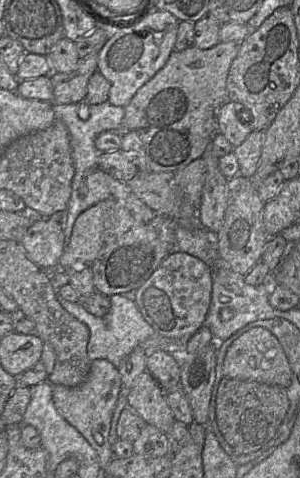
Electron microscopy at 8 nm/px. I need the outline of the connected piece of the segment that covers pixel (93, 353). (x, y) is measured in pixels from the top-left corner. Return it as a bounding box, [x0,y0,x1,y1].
[45,270,185,367]

